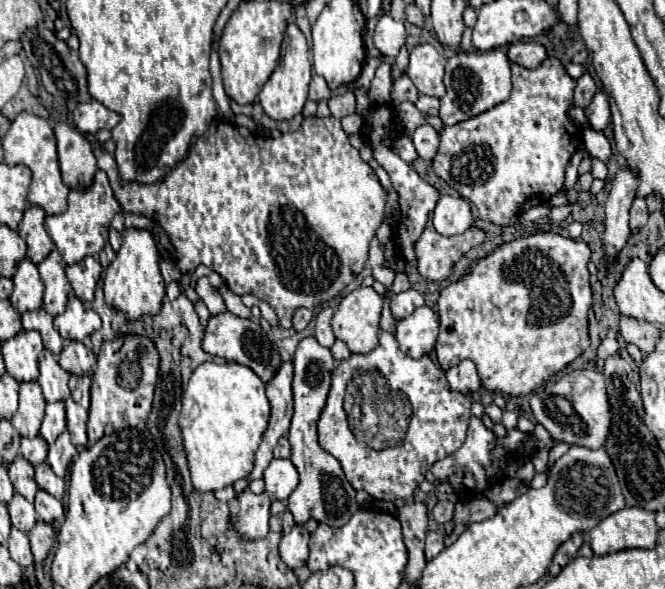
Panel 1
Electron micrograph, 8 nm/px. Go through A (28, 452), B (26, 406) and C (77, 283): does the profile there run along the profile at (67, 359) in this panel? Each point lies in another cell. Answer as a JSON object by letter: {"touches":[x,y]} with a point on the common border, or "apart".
{"A":"apart","B":"apart","C":"apart"}

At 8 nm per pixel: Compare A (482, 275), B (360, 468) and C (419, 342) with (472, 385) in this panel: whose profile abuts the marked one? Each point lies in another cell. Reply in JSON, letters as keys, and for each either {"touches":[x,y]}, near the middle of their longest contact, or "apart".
{"A":{"touches":[475,367]},"B":{"touches":[452,389]},"C":"apart"}

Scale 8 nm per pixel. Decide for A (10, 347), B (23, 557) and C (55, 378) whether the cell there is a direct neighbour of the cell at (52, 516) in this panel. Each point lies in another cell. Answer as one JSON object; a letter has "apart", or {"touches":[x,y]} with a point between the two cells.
{"A":"apart","B":"apart","C":"apart"}

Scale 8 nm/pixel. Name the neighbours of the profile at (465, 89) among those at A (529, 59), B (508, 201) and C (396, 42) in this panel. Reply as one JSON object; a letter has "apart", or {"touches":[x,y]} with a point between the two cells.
{"A":{"touches":[508,58]},"B":{"touches":[490,107]},"C":"apart"}

